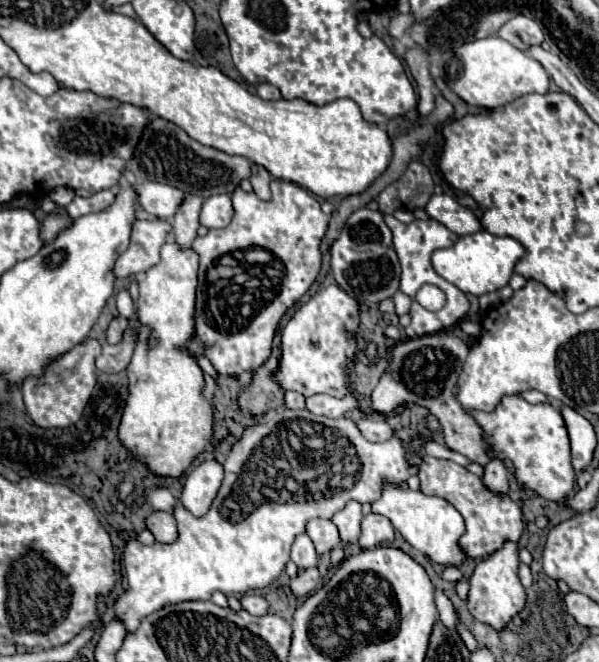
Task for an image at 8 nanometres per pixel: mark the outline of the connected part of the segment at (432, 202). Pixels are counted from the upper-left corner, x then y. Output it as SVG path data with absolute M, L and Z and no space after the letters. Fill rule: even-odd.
M445 193L433 195L425 205L425 213L457 235L469 235L469 233L475 233L481 229L481 223L475 217L475 213L471 209L459 205L453 197L449 197Z

